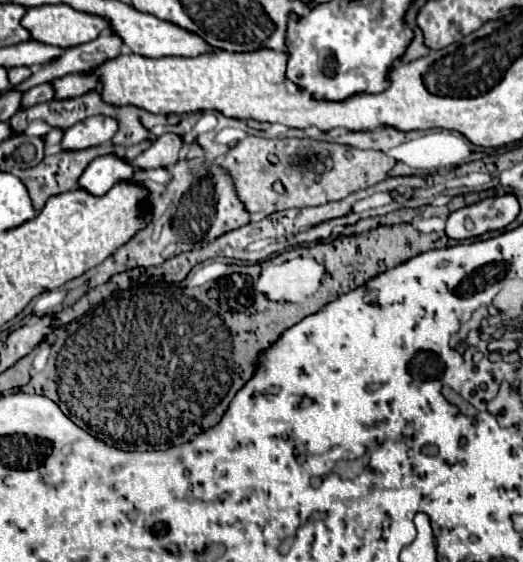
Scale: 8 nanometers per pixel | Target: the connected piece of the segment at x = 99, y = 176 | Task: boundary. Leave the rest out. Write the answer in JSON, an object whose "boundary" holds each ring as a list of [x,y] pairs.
{"boundary":[[[107,154],[101,158],[95,158],[87,170],[79,178],[79,188],[93,196],[103,196],[107,194],[115,184],[119,182],[129,182],[133,176],[133,168],[117,158],[115,154]]]}

